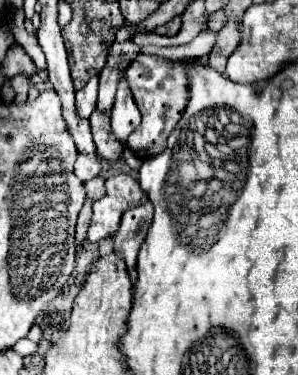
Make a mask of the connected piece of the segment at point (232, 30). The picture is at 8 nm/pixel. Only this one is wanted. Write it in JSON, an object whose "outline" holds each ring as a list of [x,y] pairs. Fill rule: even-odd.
{"outline":[[[230,16],[226,18],[226,24],[216,32],[216,46],[208,54],[210,66],[214,66],[218,72],[224,72],[226,58],[234,52],[238,42],[240,42],[240,22]]]}

